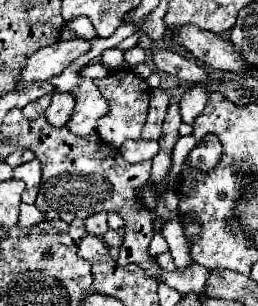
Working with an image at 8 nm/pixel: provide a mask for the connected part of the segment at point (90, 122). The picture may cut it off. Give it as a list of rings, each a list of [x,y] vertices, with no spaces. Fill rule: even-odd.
[[[110,36],[110,38],[94,38],[89,42],[91,48],[88,54],[82,54],[76,62],[64,68],[60,76],[50,80],[56,86],[56,90],[72,92],[76,96],[76,110],[66,124],[74,134],[96,134],[96,122],[104,118],[104,114],[108,114],[108,102],[104,100],[96,84],[90,78],[80,78],[78,72],[94,58],[100,58],[100,54],[106,48],[114,48],[114,40]]]

